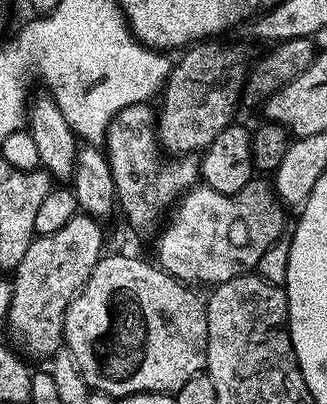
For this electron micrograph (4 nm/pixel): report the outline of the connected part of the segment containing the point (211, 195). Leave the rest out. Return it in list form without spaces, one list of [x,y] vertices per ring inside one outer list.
[[[260,179],[250,180],[247,186],[243,186],[243,190],[235,194],[219,194],[204,186],[190,188],[177,201],[171,215],[164,221],[165,229],[164,224],[160,229],[162,232],[157,240],[157,257],[155,257],[159,267],[189,286],[198,286],[197,284],[216,286],[236,276],[252,273],[263,258],[263,254],[267,254],[269,247],[286,231],[284,212],[286,209],[274,195],[273,188]]]

